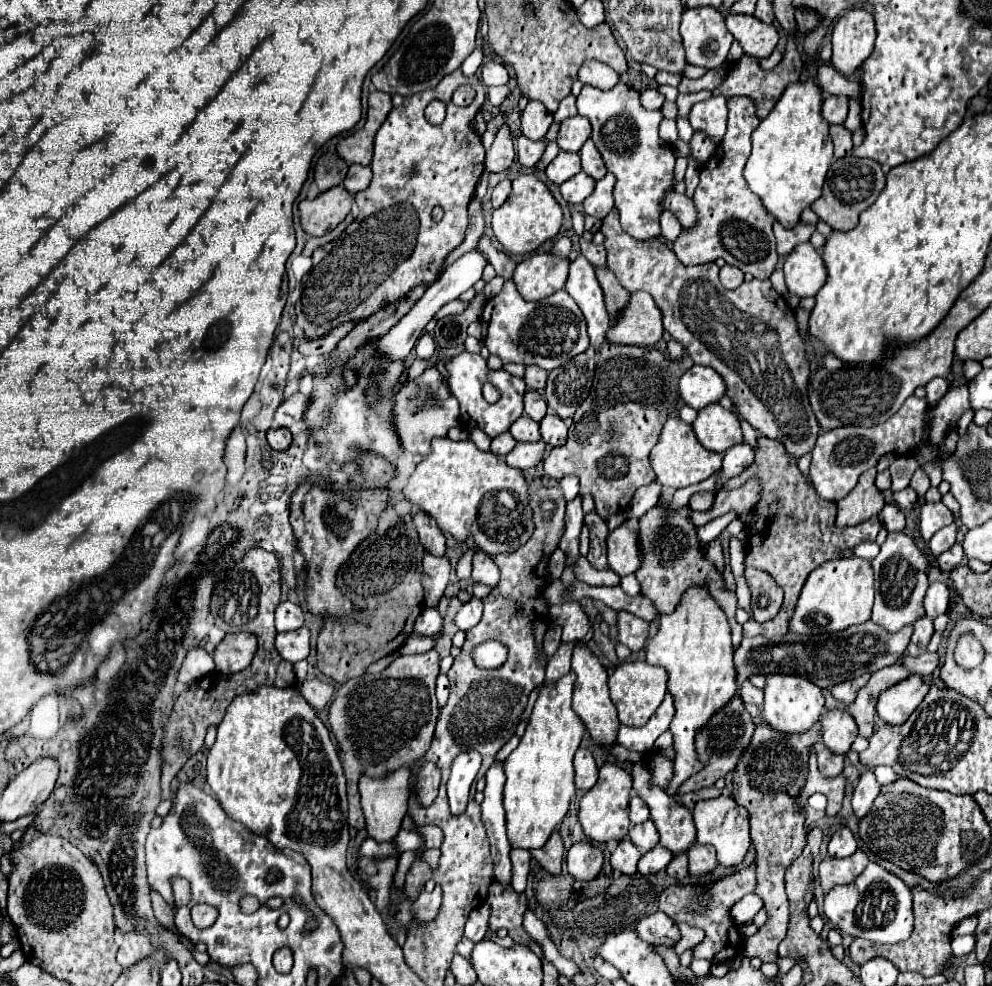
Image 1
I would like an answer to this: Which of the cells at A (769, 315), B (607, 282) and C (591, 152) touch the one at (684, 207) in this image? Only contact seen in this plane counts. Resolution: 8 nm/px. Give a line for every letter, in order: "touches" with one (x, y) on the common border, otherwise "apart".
A: apart
B: apart
C: apart

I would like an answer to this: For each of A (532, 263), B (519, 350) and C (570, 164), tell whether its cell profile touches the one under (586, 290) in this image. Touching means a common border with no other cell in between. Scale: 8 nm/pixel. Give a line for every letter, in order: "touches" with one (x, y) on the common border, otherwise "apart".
A: touches (567, 275)
B: touches (581, 312)
C: apart

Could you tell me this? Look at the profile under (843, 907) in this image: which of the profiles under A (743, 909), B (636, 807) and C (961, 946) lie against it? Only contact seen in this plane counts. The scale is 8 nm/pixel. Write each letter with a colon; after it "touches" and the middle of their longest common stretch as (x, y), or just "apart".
A: apart
B: apart
C: apart

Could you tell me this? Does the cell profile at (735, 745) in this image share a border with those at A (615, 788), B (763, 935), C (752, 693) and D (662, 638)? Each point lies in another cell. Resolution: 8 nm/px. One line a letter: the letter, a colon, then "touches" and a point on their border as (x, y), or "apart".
A: apart
B: touches (746, 746)
C: touches (741, 698)
D: touches (696, 748)

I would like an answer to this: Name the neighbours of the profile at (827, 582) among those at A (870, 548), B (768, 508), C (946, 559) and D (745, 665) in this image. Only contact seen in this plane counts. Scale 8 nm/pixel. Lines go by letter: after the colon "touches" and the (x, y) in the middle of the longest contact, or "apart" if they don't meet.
A: touches (862, 557)
B: touches (804, 584)
C: apart
D: touches (829, 631)

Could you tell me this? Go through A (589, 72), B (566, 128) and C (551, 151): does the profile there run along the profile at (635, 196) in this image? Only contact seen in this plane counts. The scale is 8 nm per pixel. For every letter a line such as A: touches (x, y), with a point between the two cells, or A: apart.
A: touches (602, 89)
B: touches (588, 121)
C: apart

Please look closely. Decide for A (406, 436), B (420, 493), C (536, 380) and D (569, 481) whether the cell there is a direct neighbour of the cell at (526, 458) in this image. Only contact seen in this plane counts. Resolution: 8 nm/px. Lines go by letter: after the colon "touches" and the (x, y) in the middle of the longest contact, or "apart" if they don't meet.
A: apart
B: touches (510, 465)
C: apart
D: apart

